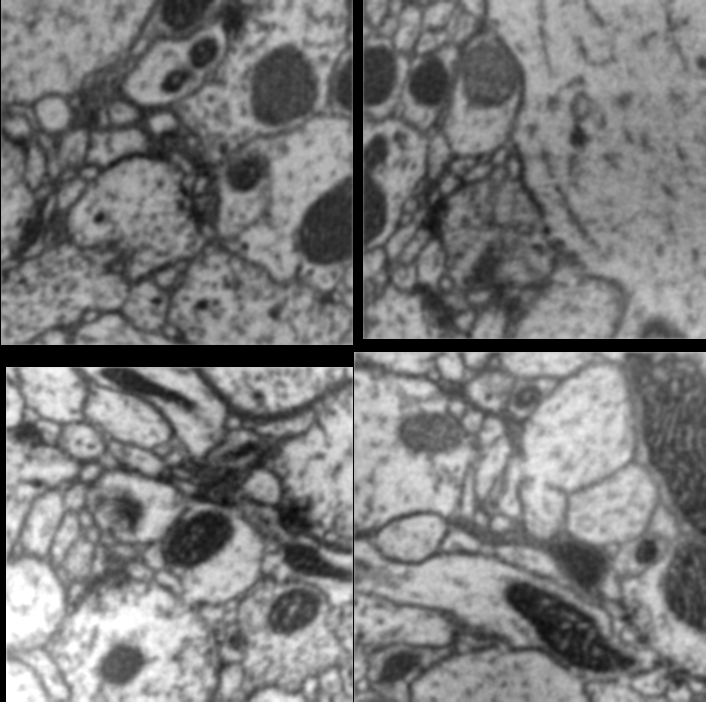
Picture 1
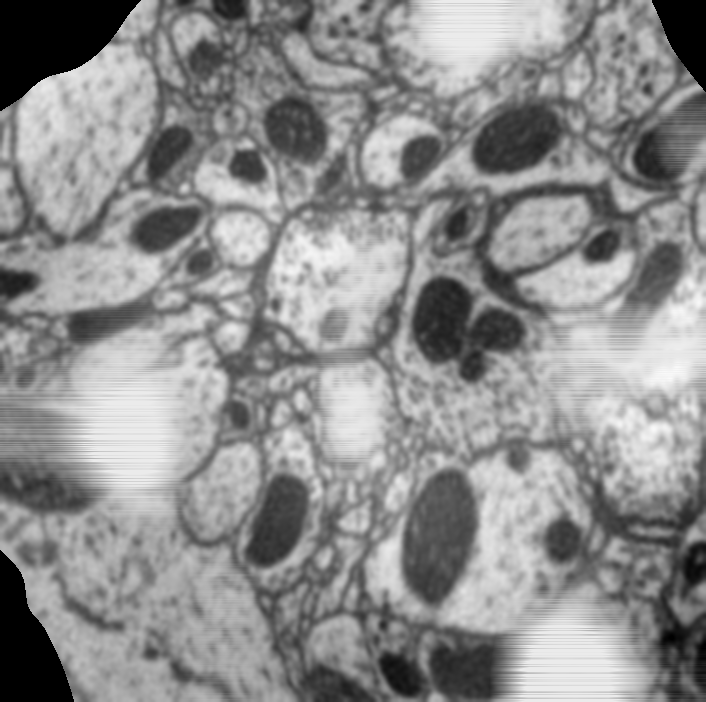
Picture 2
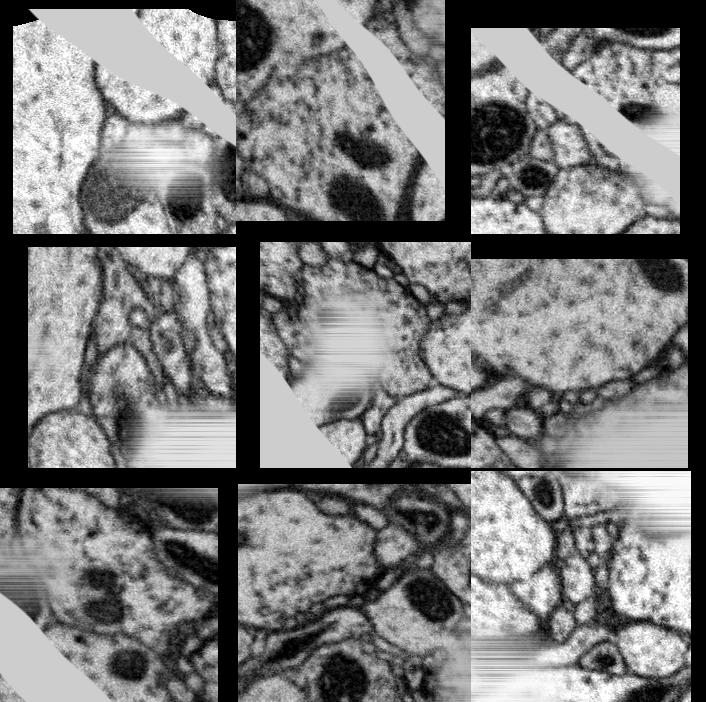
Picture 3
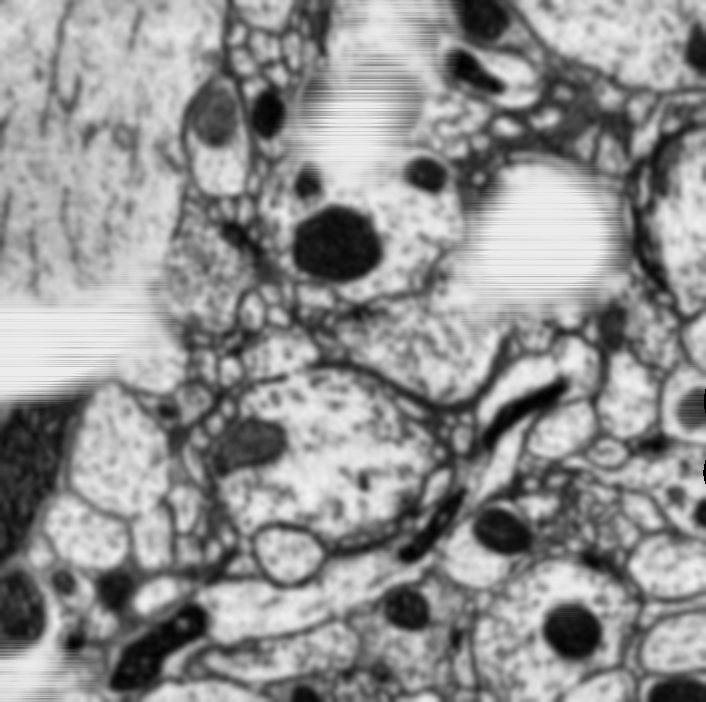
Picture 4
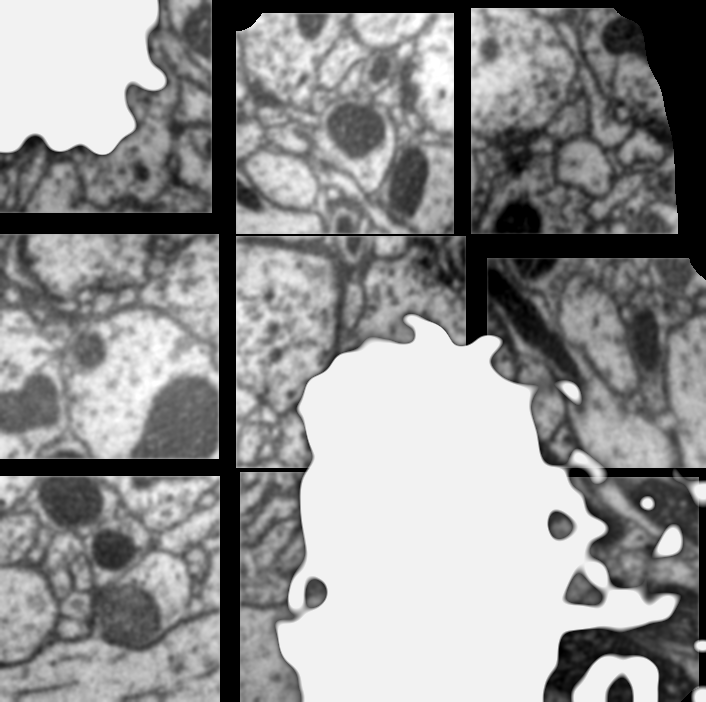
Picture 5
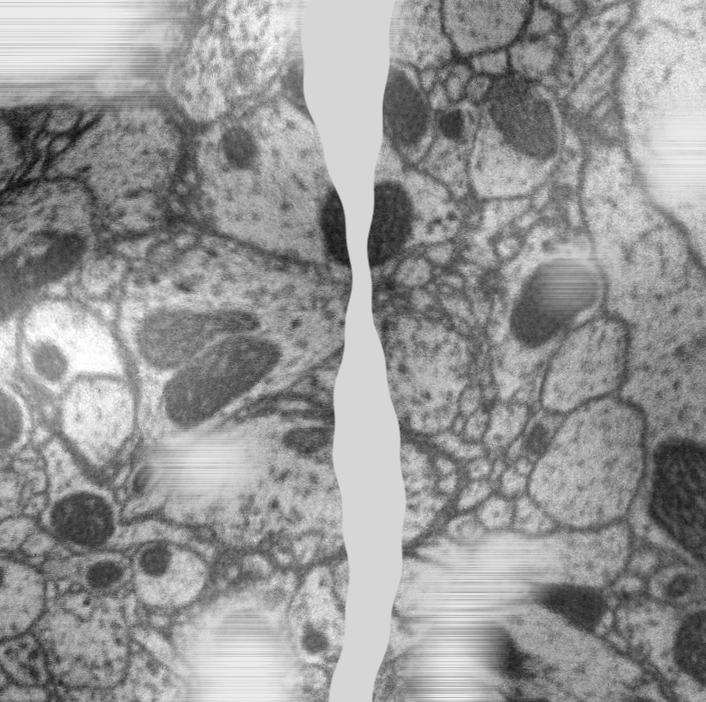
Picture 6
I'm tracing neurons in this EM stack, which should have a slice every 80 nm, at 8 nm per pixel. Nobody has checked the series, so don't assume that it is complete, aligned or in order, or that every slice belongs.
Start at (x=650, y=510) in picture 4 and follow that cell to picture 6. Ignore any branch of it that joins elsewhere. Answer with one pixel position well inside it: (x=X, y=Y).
(x=9, y=534)

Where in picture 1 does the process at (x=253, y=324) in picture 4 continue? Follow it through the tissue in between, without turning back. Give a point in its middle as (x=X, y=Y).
(x=431, y=260)

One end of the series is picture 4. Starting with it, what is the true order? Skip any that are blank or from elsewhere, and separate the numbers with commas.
4, 1, 5, 3, 2, 6

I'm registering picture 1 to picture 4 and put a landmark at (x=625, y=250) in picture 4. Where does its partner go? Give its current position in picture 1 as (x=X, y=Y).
(x=48, y=234)

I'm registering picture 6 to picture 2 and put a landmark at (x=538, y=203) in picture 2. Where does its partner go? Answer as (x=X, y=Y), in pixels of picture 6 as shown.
(x=93, y=451)

